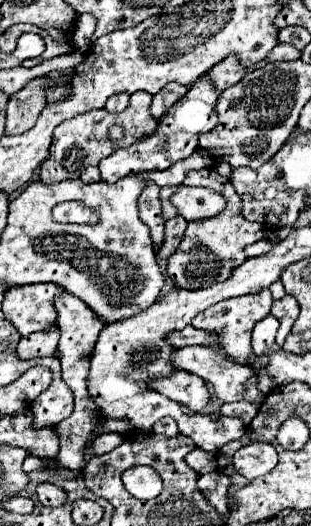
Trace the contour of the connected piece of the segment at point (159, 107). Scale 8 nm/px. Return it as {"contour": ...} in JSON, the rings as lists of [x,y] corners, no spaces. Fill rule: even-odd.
{"contour":[[[173,82],[173,84],[165,86],[161,92],[157,92],[153,96],[153,102],[151,102],[153,118],[159,120],[161,114],[165,114],[169,110],[169,106],[173,106],[177,100],[181,100],[185,96],[185,92],[187,92],[187,86],[177,84],[177,82]]]}

